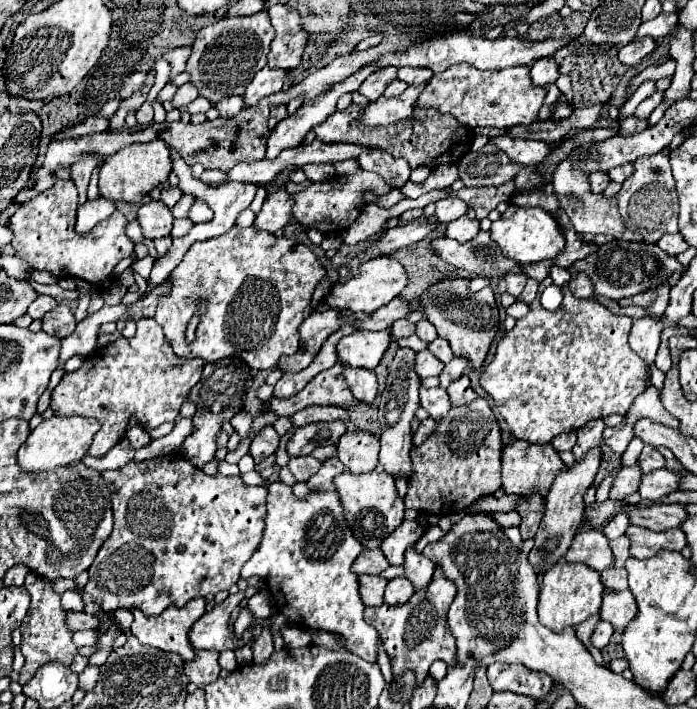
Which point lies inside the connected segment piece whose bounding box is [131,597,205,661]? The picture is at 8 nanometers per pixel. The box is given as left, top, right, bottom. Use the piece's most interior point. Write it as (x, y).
(169, 631)

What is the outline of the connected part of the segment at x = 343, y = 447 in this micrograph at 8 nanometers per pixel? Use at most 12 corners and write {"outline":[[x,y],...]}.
{"outline":[[347,431],[337,457],[351,473],[371,473],[379,441],[365,431]]}

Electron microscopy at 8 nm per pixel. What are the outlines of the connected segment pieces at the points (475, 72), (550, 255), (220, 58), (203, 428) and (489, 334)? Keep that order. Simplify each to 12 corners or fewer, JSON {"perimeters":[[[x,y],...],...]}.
{"perimeters":[[[453,65],[413,111],[465,127],[537,121],[547,97],[531,69]],[[521,207],[493,221],[501,251],[521,265],[565,249],[557,219]],[[267,11],[197,33],[185,73],[217,105],[267,65]],[[241,357],[207,363],[181,455],[201,469],[253,385]],[[445,279],[421,295],[457,357],[481,369],[499,331],[491,287]]]}

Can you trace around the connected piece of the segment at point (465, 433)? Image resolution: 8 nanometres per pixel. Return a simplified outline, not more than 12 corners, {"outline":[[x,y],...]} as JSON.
{"outline":[[483,397],[411,449],[405,507],[451,515],[501,487]]}

